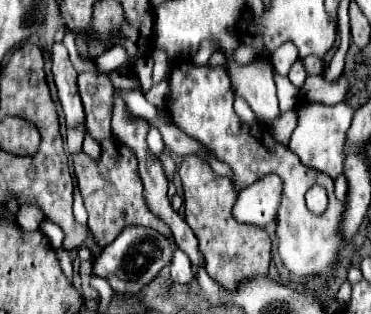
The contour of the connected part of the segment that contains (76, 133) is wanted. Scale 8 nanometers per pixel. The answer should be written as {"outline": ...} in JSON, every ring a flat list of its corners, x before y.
{"outline":[[85,125,67,127,67,149,69,149,69,153,79,153,81,151,81,143,83,143,85,133,87,133]]}

